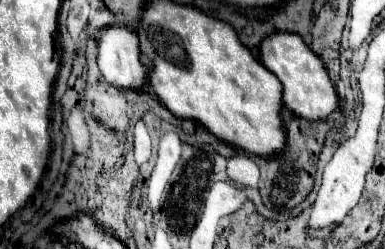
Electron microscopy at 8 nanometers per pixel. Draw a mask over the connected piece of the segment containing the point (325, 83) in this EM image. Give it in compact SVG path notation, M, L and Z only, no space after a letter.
M282 32L268 36L260 46L260 56L264 66L282 82L284 106L292 110L296 116L302 116L306 120L326 120L330 114L338 110L340 98L324 62L310 48L306 48L304 40L298 34Z

